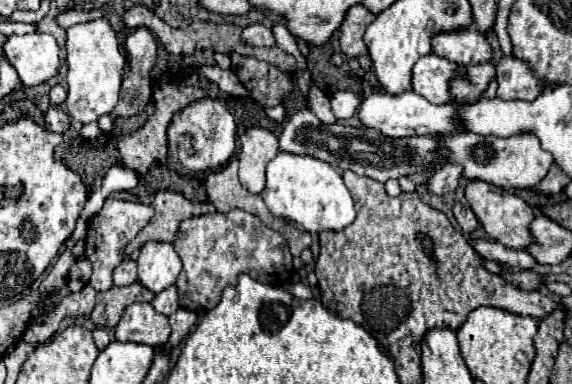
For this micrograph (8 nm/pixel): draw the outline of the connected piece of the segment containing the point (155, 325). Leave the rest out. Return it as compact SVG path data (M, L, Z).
M133 303L121 315L115 337L117 341L135 341L145 345L163 345L171 327L165 315L157 313L151 303Z

